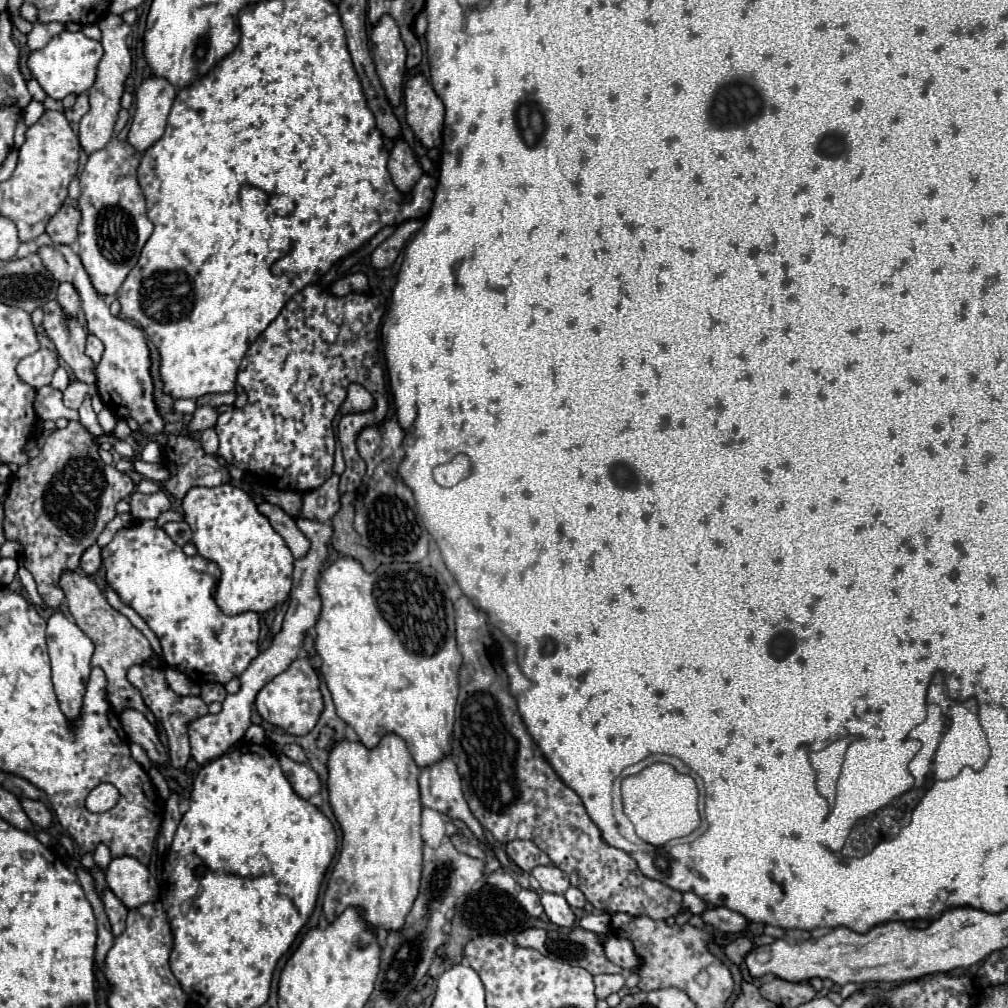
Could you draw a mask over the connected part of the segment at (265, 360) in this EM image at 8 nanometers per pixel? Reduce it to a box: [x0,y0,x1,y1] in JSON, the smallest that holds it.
[215,286,389,492]

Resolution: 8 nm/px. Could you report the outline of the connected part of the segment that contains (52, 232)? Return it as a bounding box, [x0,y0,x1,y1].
[47,206,81,244]

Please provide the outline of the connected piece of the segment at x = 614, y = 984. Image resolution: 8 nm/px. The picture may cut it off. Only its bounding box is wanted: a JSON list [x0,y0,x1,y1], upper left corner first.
[595,974,625,1000]

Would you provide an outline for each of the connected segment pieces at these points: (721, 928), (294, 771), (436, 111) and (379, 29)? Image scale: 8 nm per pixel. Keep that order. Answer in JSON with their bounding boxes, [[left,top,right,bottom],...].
[[703,908,747,934],[281,754,321,800],[403,74,445,148],[371,16,407,106]]

